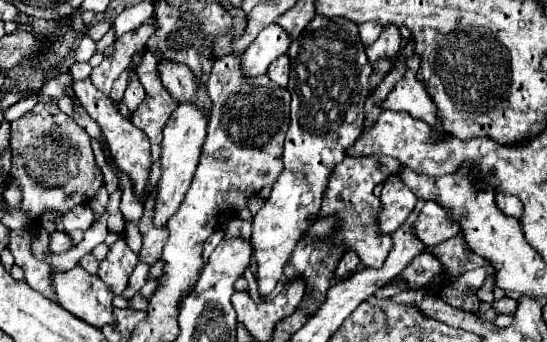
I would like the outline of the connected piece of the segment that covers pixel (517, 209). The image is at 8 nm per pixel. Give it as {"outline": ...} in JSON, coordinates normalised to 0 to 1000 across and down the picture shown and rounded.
{"outline":[[[912,550],[905,556],[905,591],[912,602],[912,614],[920,614],[920,626],[927,632],[941,632],[941,637],[952,637],[956,626],[956,602],[949,591],[949,579],[934,573],[934,567],[923,567],[923,561],[912,561]]]}

